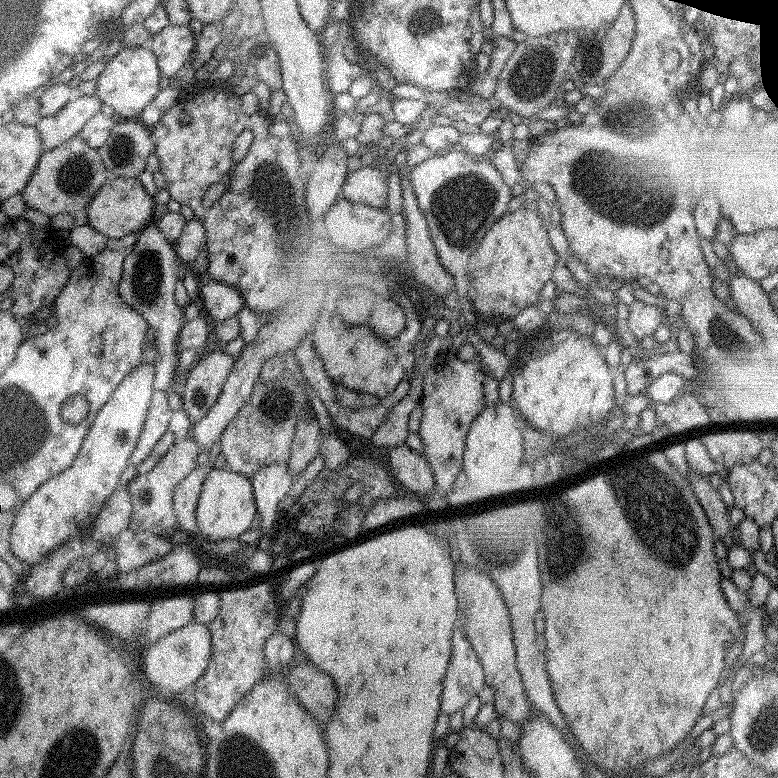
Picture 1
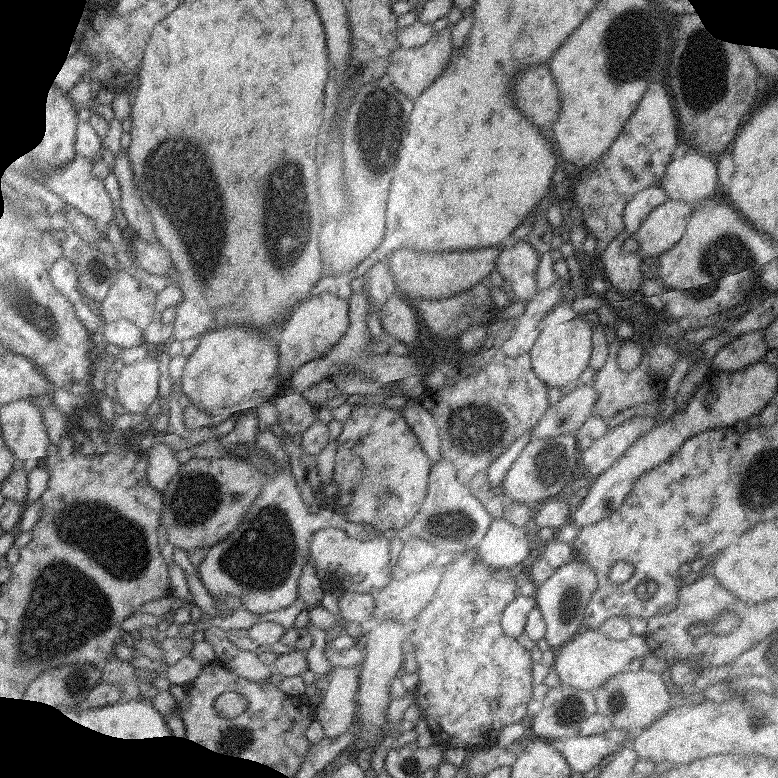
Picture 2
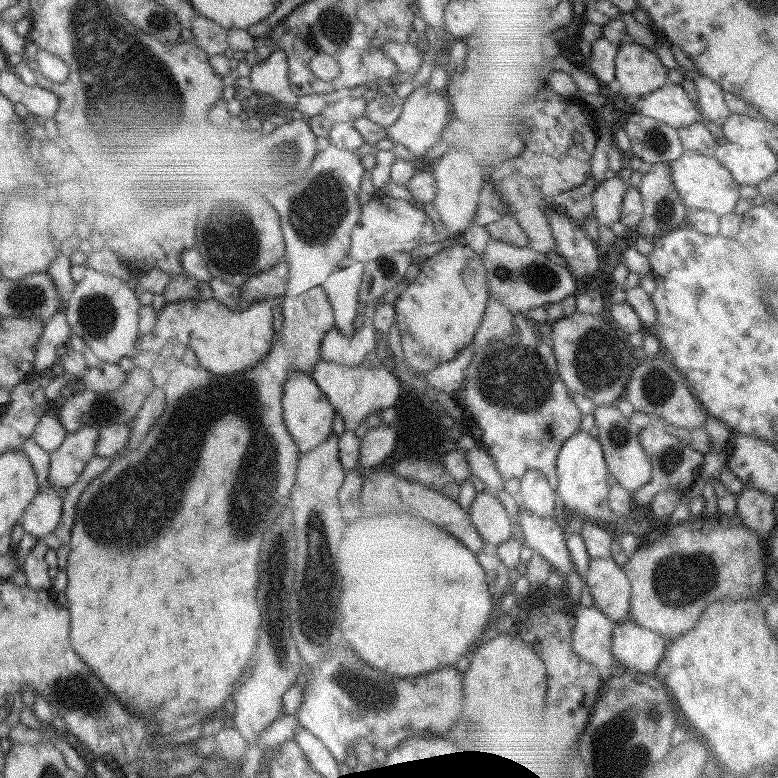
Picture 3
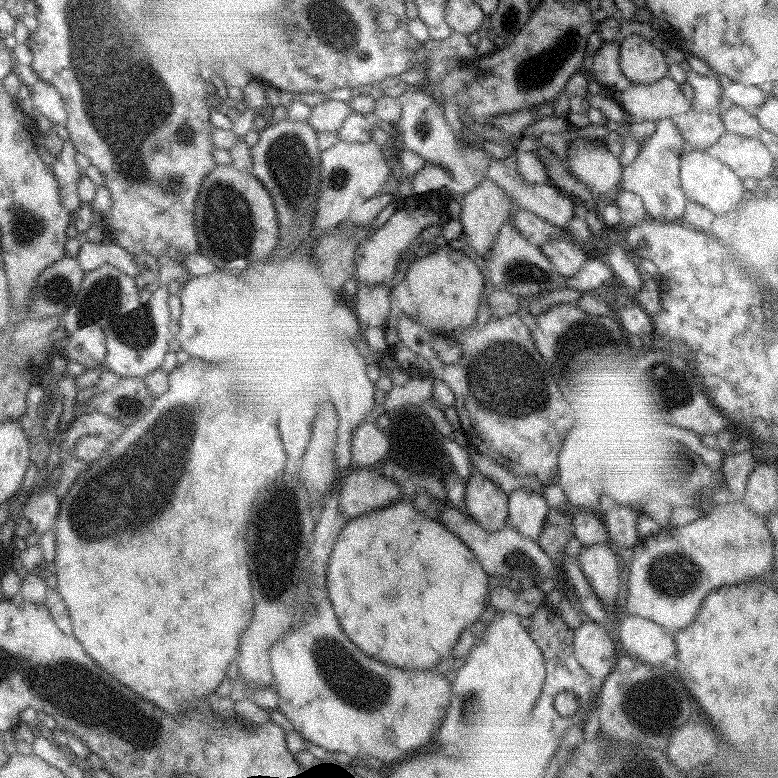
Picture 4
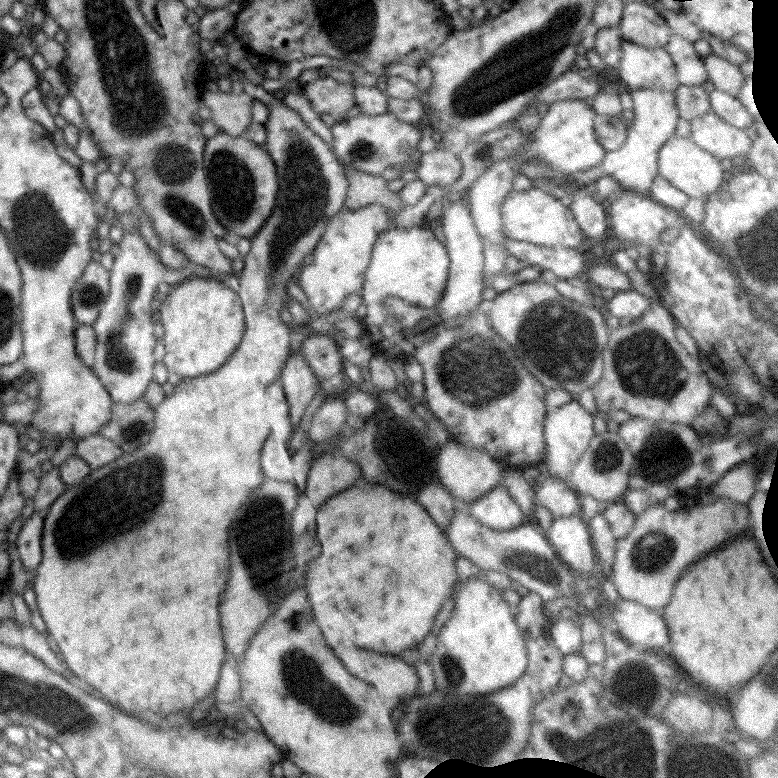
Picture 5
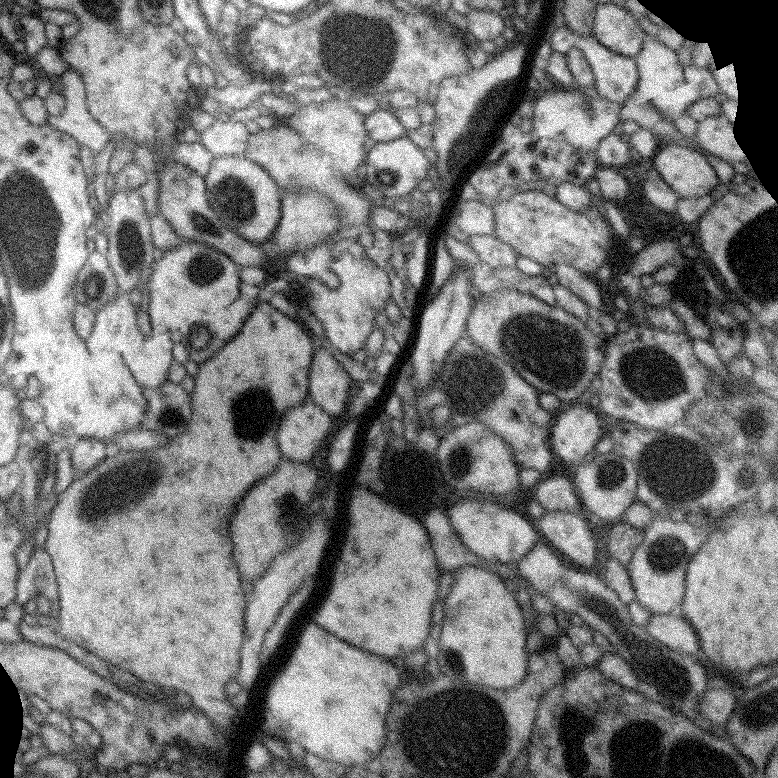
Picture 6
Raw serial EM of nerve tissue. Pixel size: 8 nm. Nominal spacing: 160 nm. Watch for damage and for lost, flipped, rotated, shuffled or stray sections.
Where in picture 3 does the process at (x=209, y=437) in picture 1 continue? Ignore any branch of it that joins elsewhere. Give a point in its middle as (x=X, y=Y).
(x=625, y=457)

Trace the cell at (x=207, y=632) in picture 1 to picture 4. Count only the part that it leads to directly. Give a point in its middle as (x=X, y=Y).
(x=644, y=640)

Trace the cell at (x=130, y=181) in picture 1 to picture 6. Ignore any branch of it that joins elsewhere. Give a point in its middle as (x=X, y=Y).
(x=689, y=173)

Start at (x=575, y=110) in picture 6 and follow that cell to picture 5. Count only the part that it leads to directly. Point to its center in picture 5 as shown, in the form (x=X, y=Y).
(x=567, y=140)

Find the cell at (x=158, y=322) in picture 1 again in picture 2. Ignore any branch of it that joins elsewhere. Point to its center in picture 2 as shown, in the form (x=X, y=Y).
(x=563, y=598)

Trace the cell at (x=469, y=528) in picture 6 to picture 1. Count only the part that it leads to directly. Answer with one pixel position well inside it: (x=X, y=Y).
(x=269, y=485)

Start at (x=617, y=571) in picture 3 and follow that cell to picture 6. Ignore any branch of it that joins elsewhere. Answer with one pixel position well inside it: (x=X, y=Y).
(x=570, y=533)

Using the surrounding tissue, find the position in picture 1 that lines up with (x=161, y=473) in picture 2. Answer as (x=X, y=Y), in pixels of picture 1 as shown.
(x=570, y=264)

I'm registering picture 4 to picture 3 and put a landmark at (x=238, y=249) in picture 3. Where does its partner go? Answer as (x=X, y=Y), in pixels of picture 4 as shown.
(x=242, y=248)

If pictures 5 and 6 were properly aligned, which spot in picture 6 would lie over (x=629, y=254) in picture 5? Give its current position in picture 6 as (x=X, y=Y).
(x=635, y=262)

